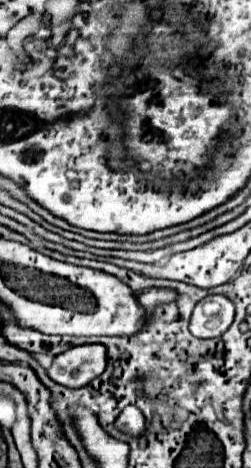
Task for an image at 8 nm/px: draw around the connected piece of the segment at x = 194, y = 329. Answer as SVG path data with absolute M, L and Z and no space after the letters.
M208 295L206 299L202 299L194 311L192 311L192 319L190 319L190 333L198 339L212 339L212 337L220 337L224 333L224 327L232 325L234 321L234 303L224 297L224 295Z

